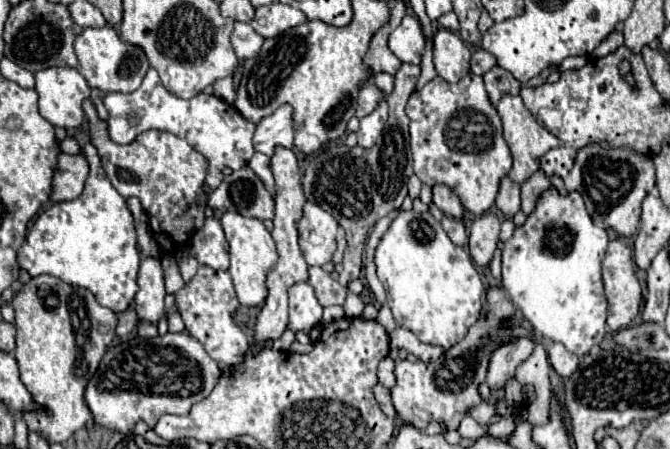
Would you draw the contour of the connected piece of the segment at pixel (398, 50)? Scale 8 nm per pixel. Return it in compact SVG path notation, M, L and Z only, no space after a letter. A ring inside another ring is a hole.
M407 15L401 25L389 35L389 49L403 61L403 63L421 63L421 55L425 49L425 37L421 31L421 23L417 17Z

